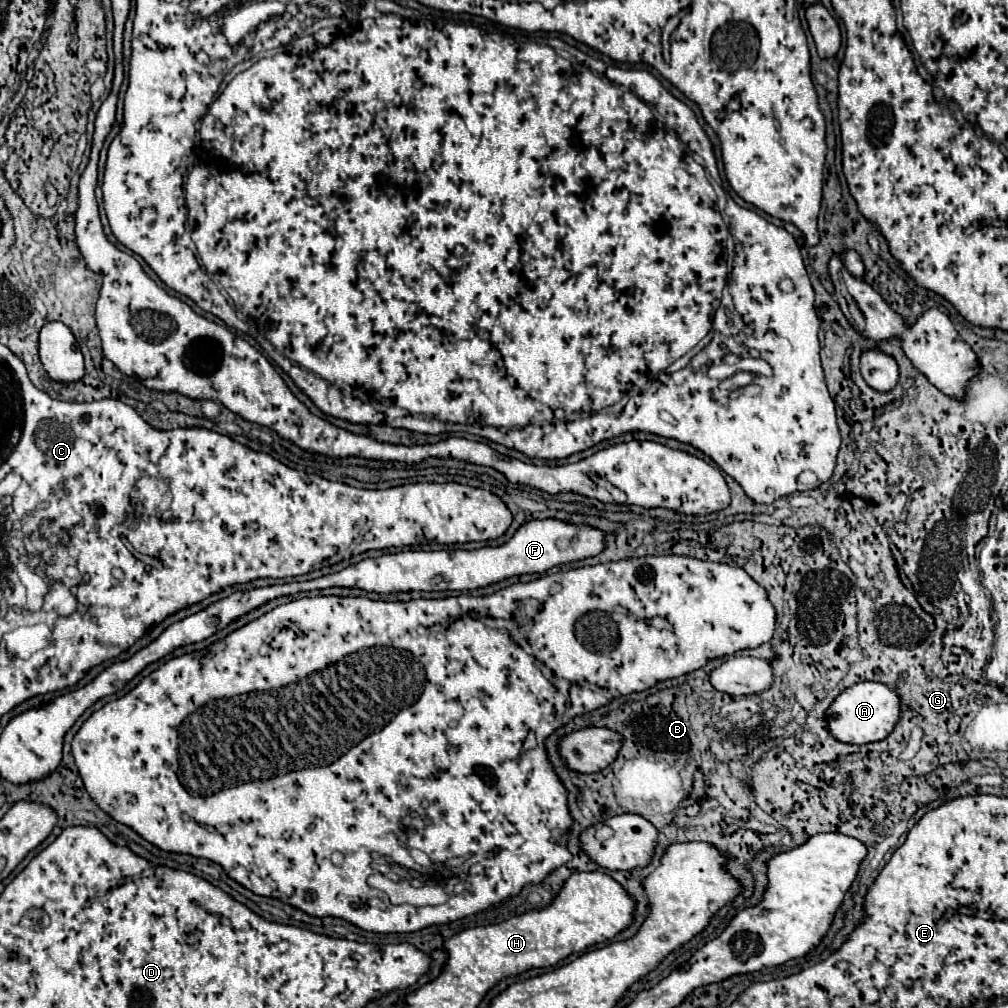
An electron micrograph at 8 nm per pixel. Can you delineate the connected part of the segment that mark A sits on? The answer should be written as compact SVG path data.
M858 682L842 690L826 710L828 732L844 744L868 744L884 740L900 718L900 698L880 682Z

